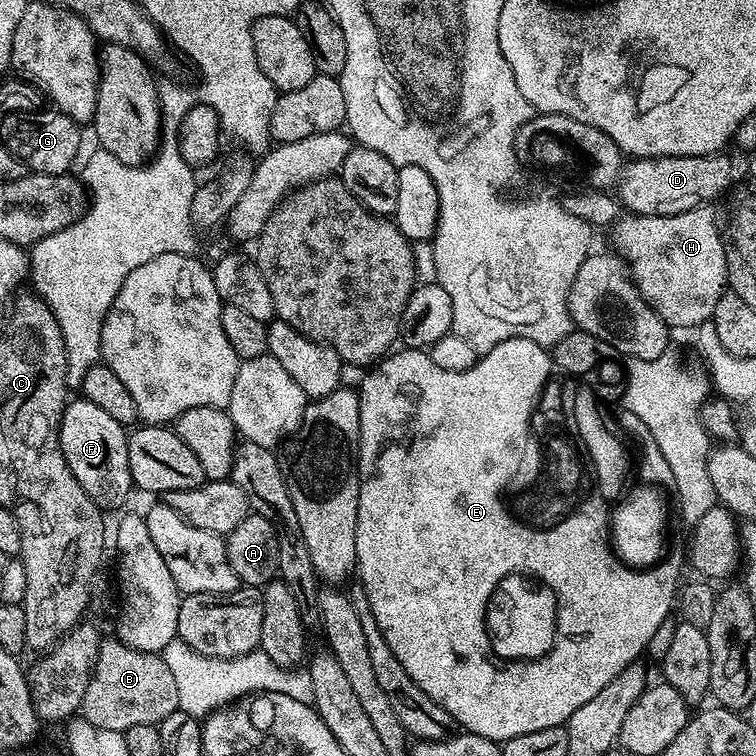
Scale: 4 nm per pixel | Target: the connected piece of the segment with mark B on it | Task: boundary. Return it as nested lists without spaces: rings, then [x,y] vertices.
[[[117,638],[101,643],[79,709],[81,719],[99,729],[124,733],[132,726],[159,726],[179,708],[178,682],[176,676],[170,674],[163,655],[131,649]]]

